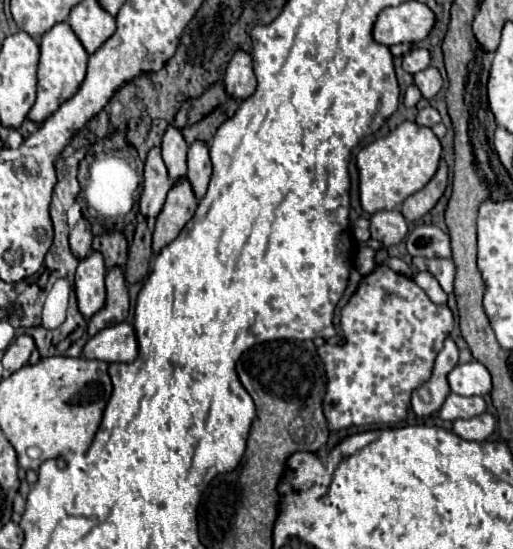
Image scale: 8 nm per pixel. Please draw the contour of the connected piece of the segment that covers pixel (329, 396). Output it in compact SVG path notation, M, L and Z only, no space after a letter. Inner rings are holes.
M378 249L374 255L374 271L362 277L358 289L342 309L340 329L344 343L318 347L318 355L322 357L328 375L324 415L330 431L346 429L350 425L362 427L374 423L400 423L410 409L410 393L430 377L434 359L442 349L442 341L454 325L452 311L446 305L434 305L412 279L392 271L386 265L386 259L386 249Z

